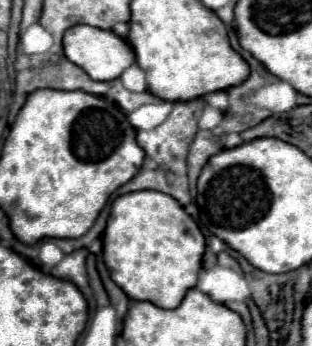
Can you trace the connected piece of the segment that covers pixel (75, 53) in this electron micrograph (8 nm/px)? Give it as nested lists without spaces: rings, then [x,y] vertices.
[[[74,25],[64,33],[64,55],[72,63],[82,67],[94,81],[118,79],[136,61],[128,41],[118,37],[114,31],[106,31],[90,25]]]

